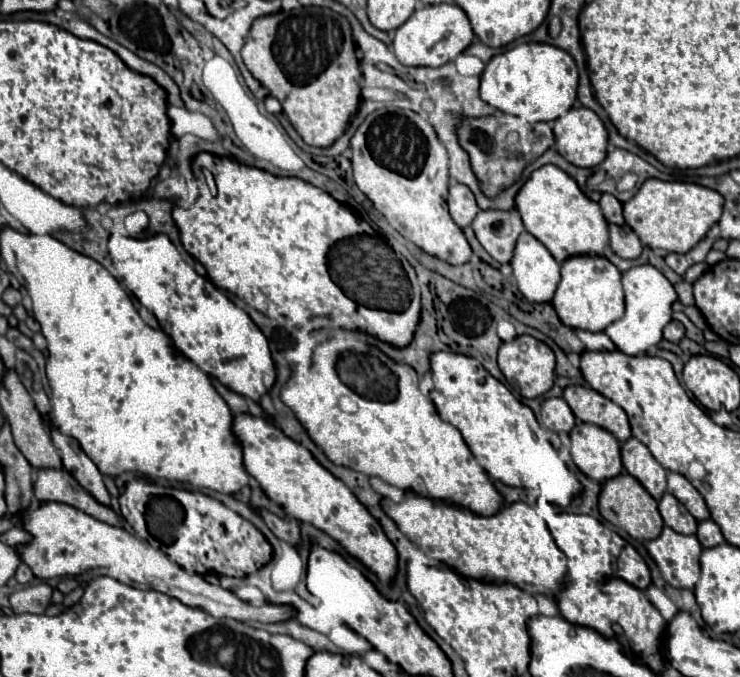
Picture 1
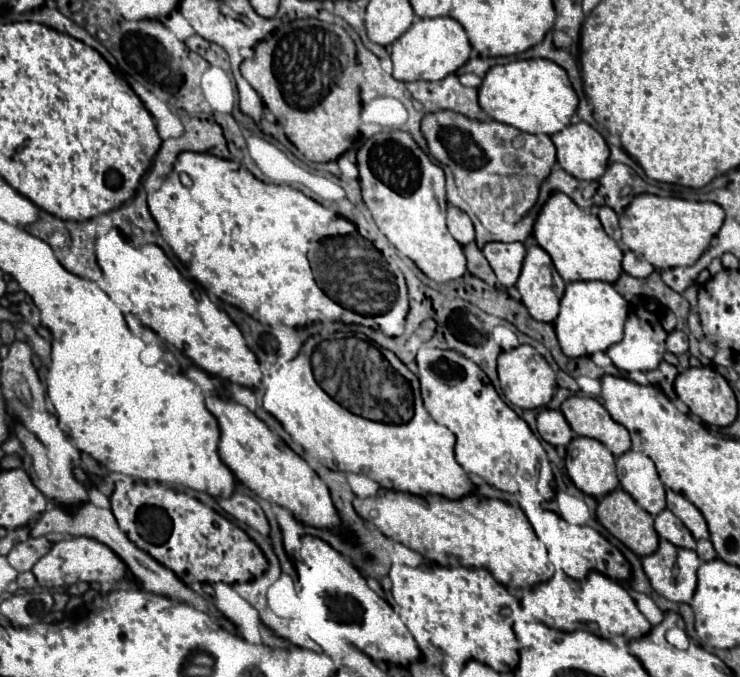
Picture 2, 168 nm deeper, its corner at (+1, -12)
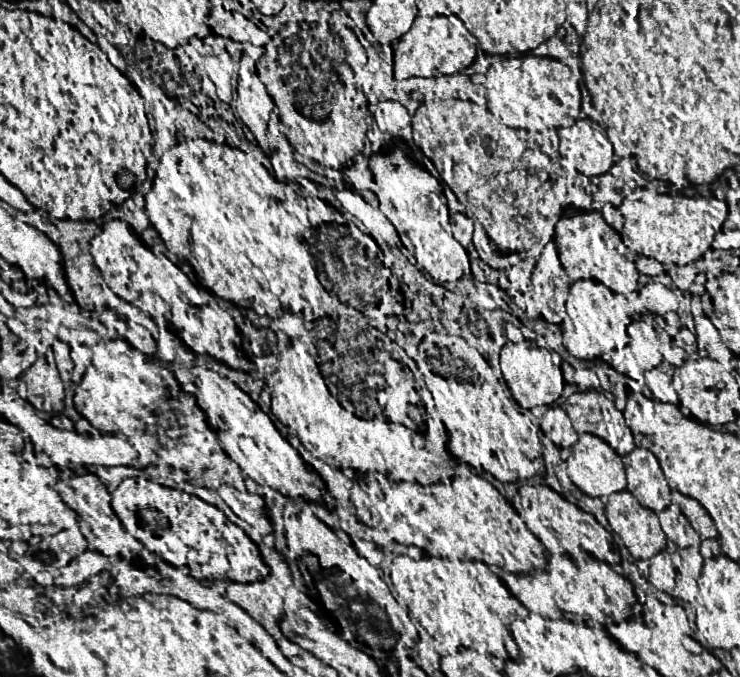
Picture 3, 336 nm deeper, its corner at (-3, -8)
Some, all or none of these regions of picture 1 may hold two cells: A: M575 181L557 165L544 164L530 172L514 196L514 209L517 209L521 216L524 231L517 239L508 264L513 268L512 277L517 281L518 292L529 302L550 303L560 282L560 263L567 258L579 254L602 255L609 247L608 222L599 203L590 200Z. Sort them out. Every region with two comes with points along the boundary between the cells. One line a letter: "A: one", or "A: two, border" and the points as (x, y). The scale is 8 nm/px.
A: two, border (524, 231), (528, 231), (559, 263)

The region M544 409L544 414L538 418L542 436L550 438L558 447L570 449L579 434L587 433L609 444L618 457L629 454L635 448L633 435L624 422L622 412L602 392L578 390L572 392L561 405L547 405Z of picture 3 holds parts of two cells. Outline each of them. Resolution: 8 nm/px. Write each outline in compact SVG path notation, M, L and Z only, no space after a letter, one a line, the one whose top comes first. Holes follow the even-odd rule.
M599 391L572 392L565 401L561 402L563 410L566 411L572 422L572 426L578 434L593 434L600 440L610 445L610 448L617 454L629 454L635 448L632 433L626 426L622 412L613 405L611 398Z
M556 403L544 407L544 414L538 418L542 436L550 438L558 447L570 449L578 439L570 417L562 405Z

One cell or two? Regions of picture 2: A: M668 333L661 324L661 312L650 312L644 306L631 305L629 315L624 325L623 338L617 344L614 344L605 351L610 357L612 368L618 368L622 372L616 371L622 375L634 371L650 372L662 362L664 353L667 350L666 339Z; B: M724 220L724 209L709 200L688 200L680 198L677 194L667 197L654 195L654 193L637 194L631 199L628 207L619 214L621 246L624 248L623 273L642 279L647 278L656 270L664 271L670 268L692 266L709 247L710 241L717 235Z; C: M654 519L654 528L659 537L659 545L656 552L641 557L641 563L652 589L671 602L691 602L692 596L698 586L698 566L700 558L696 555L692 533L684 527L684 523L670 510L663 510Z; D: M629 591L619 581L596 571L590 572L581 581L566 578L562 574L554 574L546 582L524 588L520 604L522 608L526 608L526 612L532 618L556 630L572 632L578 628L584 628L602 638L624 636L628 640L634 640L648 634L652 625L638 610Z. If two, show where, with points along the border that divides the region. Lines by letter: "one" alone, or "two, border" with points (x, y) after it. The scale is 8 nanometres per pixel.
A: one
B: two, border (624, 249), (630, 249), (639, 253), (655, 270)
C: two, border (659, 539), (666, 539), (678, 547), (694, 550)
D: one

